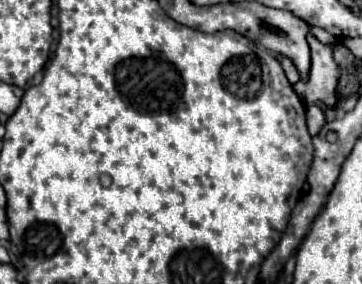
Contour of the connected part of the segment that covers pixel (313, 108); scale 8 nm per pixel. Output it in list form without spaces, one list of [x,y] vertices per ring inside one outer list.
[[[309,105],[307,107],[307,127],[309,127],[309,133],[317,135],[323,125],[325,125],[325,113],[323,113],[323,109],[317,107],[317,105]]]

